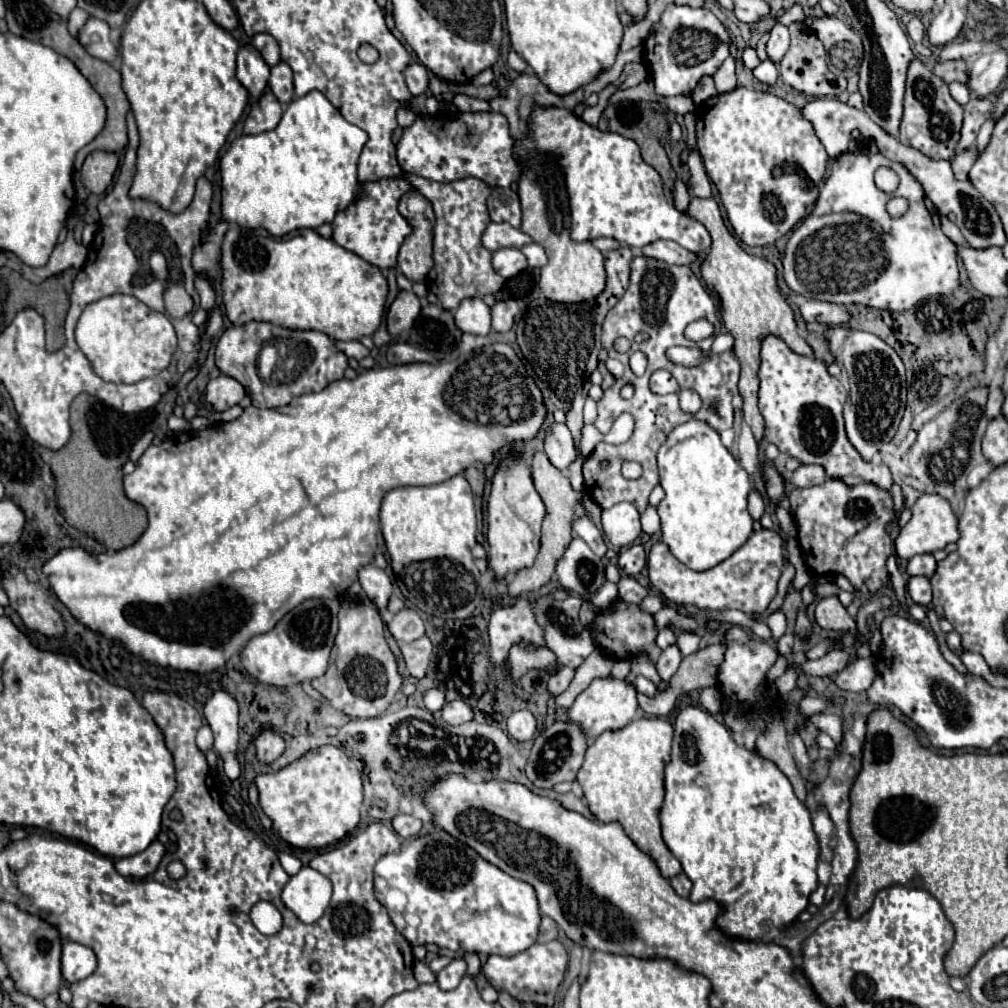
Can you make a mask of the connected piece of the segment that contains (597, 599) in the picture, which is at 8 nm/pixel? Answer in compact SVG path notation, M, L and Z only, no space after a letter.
M606 581L604 585L592 596L591 602L599 607L607 608L618 597L616 584Z

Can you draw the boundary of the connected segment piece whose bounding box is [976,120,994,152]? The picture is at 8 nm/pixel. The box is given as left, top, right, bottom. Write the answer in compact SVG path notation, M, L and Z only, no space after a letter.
M988 120L988 122L980 128L980 132L978 132L978 140L976 140L976 148L978 148L978 152L982 152L982 150L988 146L990 136L992 136L992 128L994 128L994 120Z

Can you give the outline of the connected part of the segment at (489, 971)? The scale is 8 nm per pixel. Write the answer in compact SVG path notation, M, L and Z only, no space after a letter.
M558 940L548 944L532 944L528 950L520 952L514 958L490 956L482 966L482 972L488 978L488 984L494 986L498 992L508 992L518 1002L532 1002L536 1006L554 1006L556 990L564 978L568 964L568 954Z

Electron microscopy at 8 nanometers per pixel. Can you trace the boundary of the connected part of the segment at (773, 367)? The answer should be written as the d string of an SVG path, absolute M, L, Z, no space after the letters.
M768 334L762 340L760 360L762 362L758 370L760 378L758 406L766 422L764 438L770 444L778 446L780 452L800 460L802 464L824 466L830 478L838 478L848 486L870 482L884 490L890 490L892 486L890 470L886 466L864 462L862 456L846 438L842 408L848 400L848 392L836 376L828 374L826 362L792 352L784 344L784 340L772 334Z

